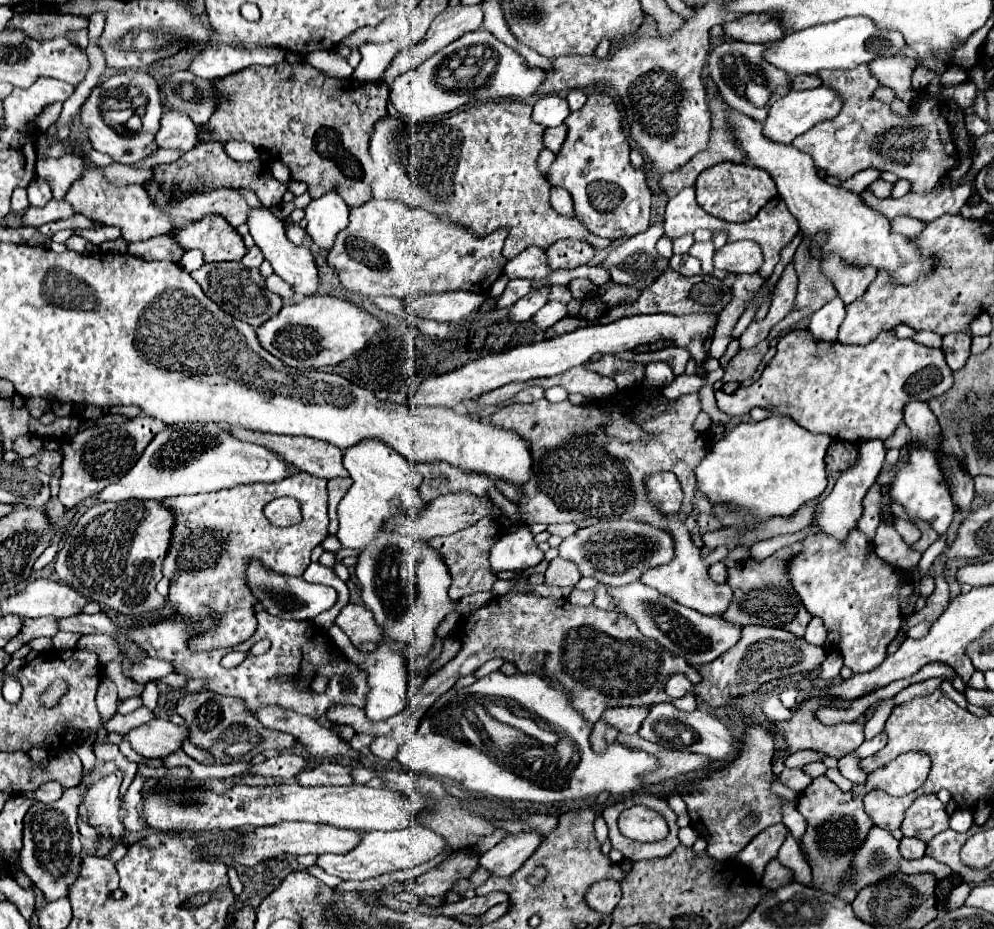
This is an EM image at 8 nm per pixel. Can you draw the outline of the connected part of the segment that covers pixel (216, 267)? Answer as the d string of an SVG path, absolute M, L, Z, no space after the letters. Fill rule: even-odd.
M242 262L202 264L202 268L192 272L192 278L202 286L204 294L208 298L212 298L224 312L232 314L234 318L238 318L238 320L254 326L254 328L268 322L284 306L282 298L266 288L266 280L260 274L260 270L258 268L246 268Z

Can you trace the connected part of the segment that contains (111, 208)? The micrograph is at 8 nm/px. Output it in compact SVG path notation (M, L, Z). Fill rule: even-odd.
M82 156L82 158L86 160L86 164L90 164L90 168L86 168L86 172L72 184L72 188L66 194L66 202L70 202L76 212L80 212L92 220L100 220L106 226L118 226L122 230L122 238L126 242L148 240L148 238L154 238L160 234L168 234L170 230L174 232L176 224L170 220L170 216L166 216L166 212L162 212L160 208L156 208L152 204L150 196L146 194L146 190L140 184L114 186L104 178L104 174L98 172L96 164L92 164L86 156Z

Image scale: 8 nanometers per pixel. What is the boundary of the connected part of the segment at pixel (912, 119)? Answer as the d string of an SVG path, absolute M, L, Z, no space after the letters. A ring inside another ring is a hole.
M860 64L846 72L818 72L822 82L844 98L842 112L834 120L826 120L794 138L794 146L814 158L816 168L826 170L830 176L850 178L864 168L890 170L900 180L910 182L912 194L924 194L936 188L936 184L958 164L950 126L940 110L938 100L920 94L910 106L908 116L896 114L888 104L874 100L872 94L878 88L878 80L870 76L868 66Z

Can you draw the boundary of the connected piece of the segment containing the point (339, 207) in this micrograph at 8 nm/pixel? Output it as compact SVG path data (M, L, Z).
M330 190L306 206L306 232L324 250L330 250L336 234L348 226L348 206L336 194Z

